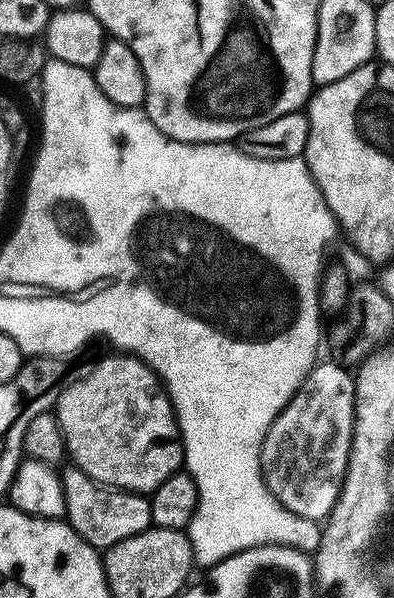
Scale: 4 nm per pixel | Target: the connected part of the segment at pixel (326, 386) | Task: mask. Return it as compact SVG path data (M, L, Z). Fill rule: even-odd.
M317 362L305 375L292 400L268 426L260 450L260 476L272 496L290 513L317 521L327 520L339 501L355 429L356 380L337 363Z

